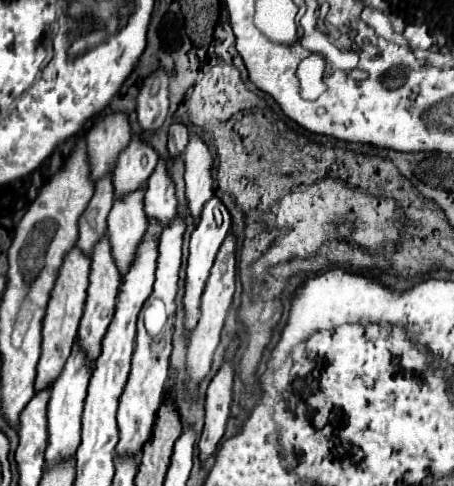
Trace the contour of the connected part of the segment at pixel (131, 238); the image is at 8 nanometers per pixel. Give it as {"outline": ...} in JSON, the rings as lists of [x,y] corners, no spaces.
{"outline":[[[135,191],[125,199],[115,199],[113,209],[109,213],[109,245],[119,269],[121,279],[125,271],[131,269],[131,261],[137,255],[137,245],[147,229],[147,217],[143,211],[145,191]]]}

